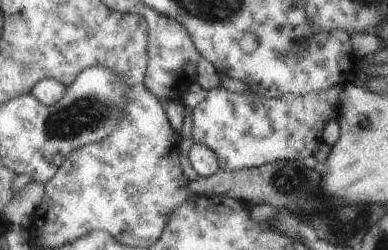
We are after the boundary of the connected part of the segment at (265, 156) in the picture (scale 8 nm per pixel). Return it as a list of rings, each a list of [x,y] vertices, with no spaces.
[[[218,85],[192,109],[191,140],[204,144],[226,171],[250,169],[266,162],[300,160],[312,154],[322,142],[322,128],[335,118],[341,86],[324,91],[265,98],[251,91],[230,92]]]

